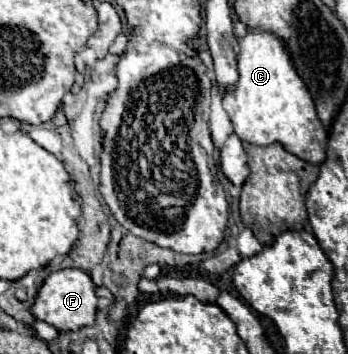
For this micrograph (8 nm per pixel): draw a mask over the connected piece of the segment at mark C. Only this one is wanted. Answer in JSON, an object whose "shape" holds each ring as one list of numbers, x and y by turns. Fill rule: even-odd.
{"shape":[[247,29,243,37,237,37,237,65,239,85,235,85,235,93,223,97,223,109,227,111,239,139,253,145,279,141,303,161,315,165,325,161,327,129,317,117,307,85,303,85,303,79,295,73,295,65,291,65,285,41,261,29]]}

